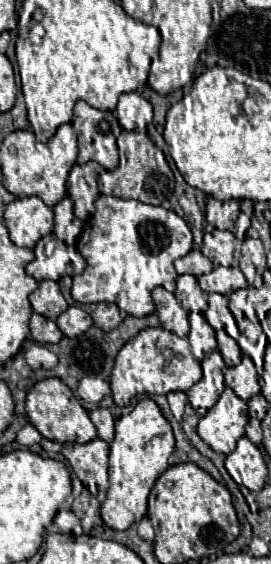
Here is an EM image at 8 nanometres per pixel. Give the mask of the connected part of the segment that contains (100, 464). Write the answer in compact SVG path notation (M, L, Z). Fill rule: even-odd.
M95 438L87 444L67 442L63 444L61 454L71 464L71 470L83 482L83 486L97 496L99 490L107 490L107 460L109 460L109 444L101 438Z

